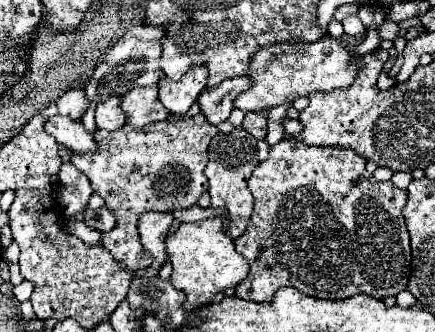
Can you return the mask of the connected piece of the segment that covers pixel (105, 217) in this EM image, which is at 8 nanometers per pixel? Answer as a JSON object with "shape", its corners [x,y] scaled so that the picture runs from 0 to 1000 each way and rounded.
{"shape":[[[241,620],[228,627],[228,633],[200,627],[200,633],[195,633],[195,675],[200,675],[205,687],[214,687],[214,693],[223,693],[223,699],[237,705],[237,699],[260,693],[260,681],[264,681],[264,651],[260,651],[260,639],[251,639]]]}

